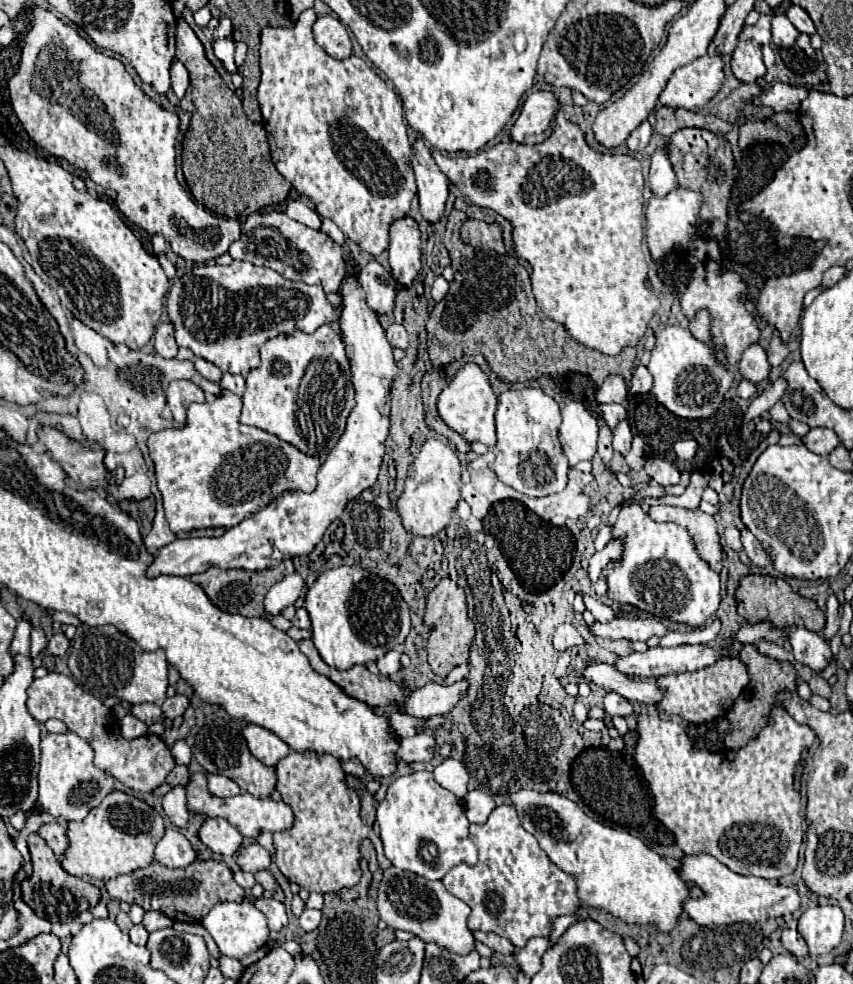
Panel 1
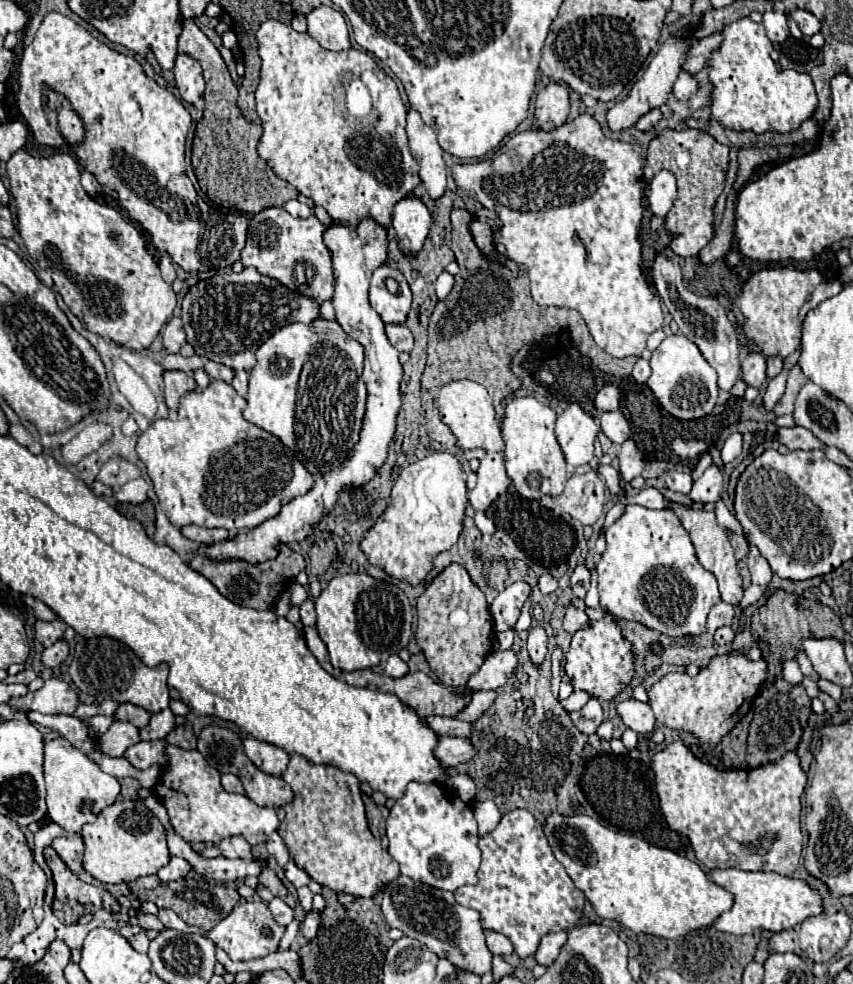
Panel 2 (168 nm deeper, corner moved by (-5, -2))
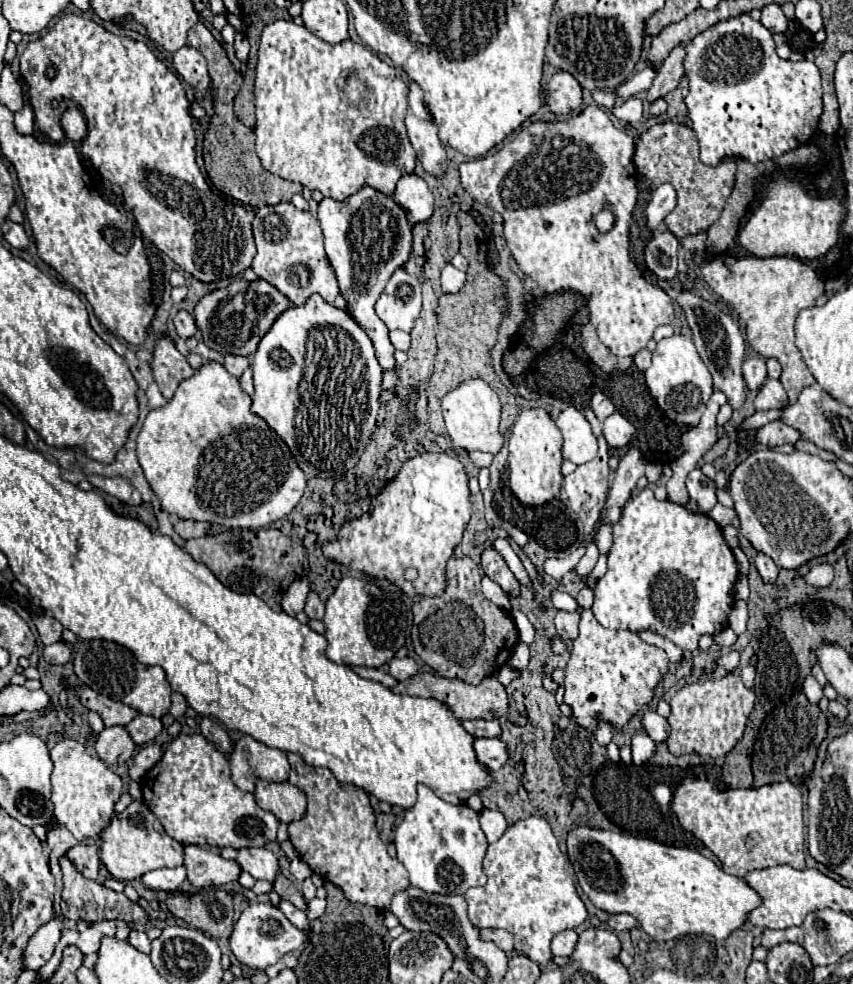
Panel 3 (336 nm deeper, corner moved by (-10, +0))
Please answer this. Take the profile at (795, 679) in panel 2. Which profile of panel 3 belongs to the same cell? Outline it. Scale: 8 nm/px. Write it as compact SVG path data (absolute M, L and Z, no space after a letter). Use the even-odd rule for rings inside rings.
M807 676L807 678L805 678L803 692L805 692L807 700L809 700L809 702L813 702L813 704L817 704L817 702L823 698L823 690L821 690L821 686L817 684L817 680L815 680L813 676Z

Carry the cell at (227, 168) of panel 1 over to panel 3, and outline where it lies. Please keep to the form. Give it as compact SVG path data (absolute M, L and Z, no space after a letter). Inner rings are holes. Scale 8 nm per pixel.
M197 22L191 30L189 30L189 38L187 44L197 48L205 60L207 60L207 68L209 68L209 76L211 76L211 88L213 88L213 108L215 114L211 118L209 130L205 134L205 146L203 146L203 158L205 158L205 168L207 174L211 178L211 182L225 192L227 196L249 204L253 208L259 206L273 206L279 202L289 202L293 194L301 194L303 186L295 184L291 180L279 178L267 170L263 170L257 154L255 154L255 134L251 128L245 128L239 118L233 112L233 100L241 88L241 74L235 72L233 64L229 62L225 50L221 48L221 44L213 38L213 34L201 24Z

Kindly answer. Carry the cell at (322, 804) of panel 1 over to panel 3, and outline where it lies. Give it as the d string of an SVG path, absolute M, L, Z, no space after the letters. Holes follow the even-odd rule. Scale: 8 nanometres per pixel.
M293 752L287 758L291 764L289 782L307 794L307 814L299 822L289 824L289 840L297 854L315 874L339 886L349 902L387 910L393 896L411 884L405 866L387 854L379 838L369 795L361 788L339 784L331 770L313 768Z

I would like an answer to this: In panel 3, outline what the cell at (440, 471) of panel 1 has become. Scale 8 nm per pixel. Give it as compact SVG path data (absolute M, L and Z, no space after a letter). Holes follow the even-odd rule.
M425 452L407 460L397 476L381 488L381 492L371 500L371 512L361 518L345 520L337 532L335 540L321 546L323 558L343 564L355 572L363 572L377 580L389 580L399 586L407 596L441 596L445 592L445 564L453 556L455 546L461 542L463 530L469 522L471 502L469 502L467 474L463 464L449 454Z

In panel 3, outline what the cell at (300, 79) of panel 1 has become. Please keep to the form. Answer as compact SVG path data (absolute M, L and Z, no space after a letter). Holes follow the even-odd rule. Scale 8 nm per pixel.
M277 20L269 26L265 26L259 42L259 60L257 60L257 74L255 74L255 138L257 138L257 156L265 170L269 170L275 176L281 176L285 180L299 182L307 186L309 190L319 190L323 196L343 200L351 196L359 186L375 186L375 190L383 190L385 194L395 192L395 182L403 174L411 174L415 168L415 150L407 138L405 132L405 112L407 112L407 84L403 82L401 74L389 66L385 60L381 60L373 50L365 48L363 44L357 44L353 40L343 40L339 44L327 44L313 36L305 26L297 26L287 20Z

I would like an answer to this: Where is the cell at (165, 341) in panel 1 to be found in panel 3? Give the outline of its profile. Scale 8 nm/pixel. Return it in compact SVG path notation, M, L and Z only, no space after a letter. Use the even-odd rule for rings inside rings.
M179 310L173 322L175 322L175 330L177 330L177 334L181 338L189 338L189 336L195 336L197 334L195 318L187 310Z

